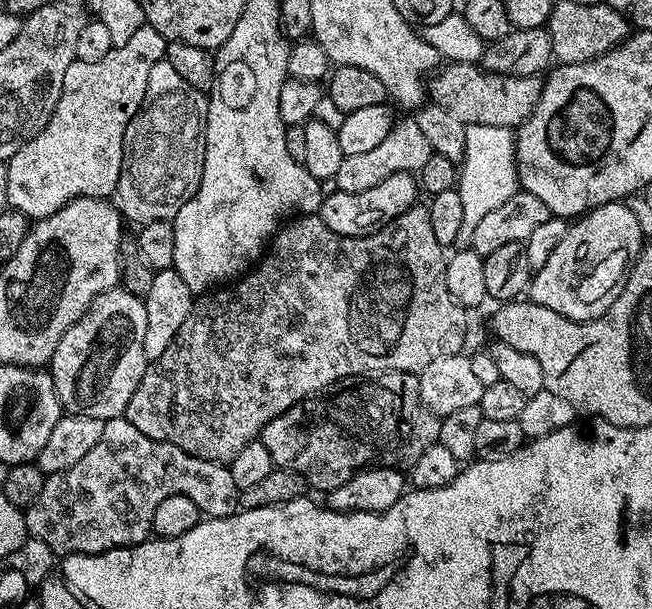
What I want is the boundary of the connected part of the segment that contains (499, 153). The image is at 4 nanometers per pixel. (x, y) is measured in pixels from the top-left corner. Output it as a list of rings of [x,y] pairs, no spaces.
[[[502,126],[466,127],[466,154],[458,168],[458,191],[462,198],[462,230],[458,230],[455,251],[471,248],[474,230],[486,214],[498,210],[507,200],[514,198],[520,188],[516,173],[516,138],[513,129]]]

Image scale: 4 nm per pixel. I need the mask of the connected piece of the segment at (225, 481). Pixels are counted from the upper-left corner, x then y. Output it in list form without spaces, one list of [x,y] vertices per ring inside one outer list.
[[[116,416],[104,421],[102,438],[98,438],[98,443],[75,466],[70,466],[68,472],[44,477],[42,494],[38,494],[24,512],[24,524],[31,539],[46,542],[60,558],[77,556],[80,552],[98,554],[111,548],[132,548],[153,535],[154,509],[174,494],[190,498],[190,502],[194,502],[200,513],[208,518],[231,516],[238,508],[238,490],[234,478],[230,478],[227,464],[186,454],[186,450],[178,450],[178,446],[170,446],[170,442],[146,438],[138,426],[124,416]]]

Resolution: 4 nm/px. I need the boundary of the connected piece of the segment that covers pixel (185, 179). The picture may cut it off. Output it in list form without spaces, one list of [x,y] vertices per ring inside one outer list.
[[[168,59],[154,62],[142,106],[124,135],[124,157],[114,200],[125,221],[133,220],[136,226],[155,220],[173,221],[178,210],[194,198],[202,182],[207,121],[208,96],[183,80]]]

